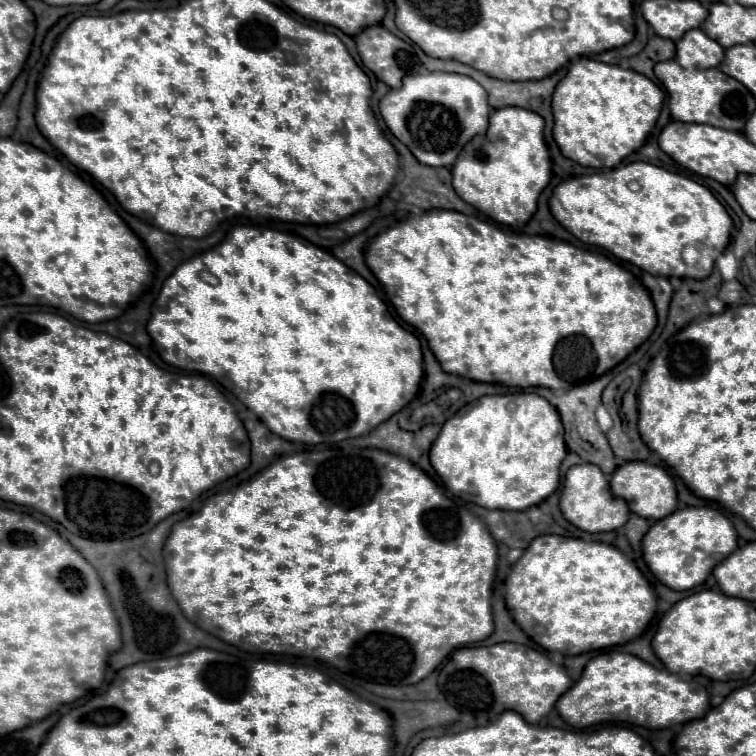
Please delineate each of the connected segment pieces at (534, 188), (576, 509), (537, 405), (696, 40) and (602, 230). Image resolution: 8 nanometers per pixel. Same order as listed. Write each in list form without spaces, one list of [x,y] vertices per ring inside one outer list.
[[[520,107],[492,111],[488,131],[472,137],[452,167],[456,193],[496,223],[524,227],[536,213],[540,193],[550,183],[552,163],[542,131],[544,119],[534,111]]]
[[[582,463],[582,465],[570,467],[570,471],[566,473],[566,479],[564,479],[560,509],[562,509],[562,515],[572,525],[576,525],[578,529],[588,531],[588,533],[602,533],[602,531],[620,529],[626,525],[626,521],[630,517],[626,501],[616,497],[610,491],[606,475],[600,471],[600,467],[596,467],[592,463]]]
[[[536,393],[480,397],[444,423],[438,439],[430,449],[430,463],[444,481],[446,489],[486,509],[504,511],[524,511],[552,495],[560,483],[560,463],[564,457],[566,443],[560,415],[544,397]]]
[[[692,29],[688,31],[678,43],[676,43],[676,59],[684,69],[710,69],[718,67],[724,59],[724,47],[712,41],[702,29]]]
[[[644,161],[560,183],[550,197],[550,211],[582,243],[604,247],[618,259],[658,277],[708,277],[714,259],[728,247],[734,227],[710,189]]]

